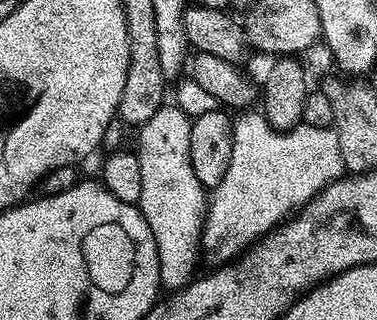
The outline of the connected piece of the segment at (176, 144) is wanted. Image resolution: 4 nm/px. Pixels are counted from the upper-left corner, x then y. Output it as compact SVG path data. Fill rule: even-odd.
M167 103L155 114L153 120L140 130L135 152L139 159L139 171L143 175L143 195L139 202L141 214L145 216L151 235L155 235L155 247L159 251L159 279L166 290L176 291L185 288L194 280L197 269L197 251L202 248L201 235L207 212L207 190L195 179L195 167L191 167L191 117Z

